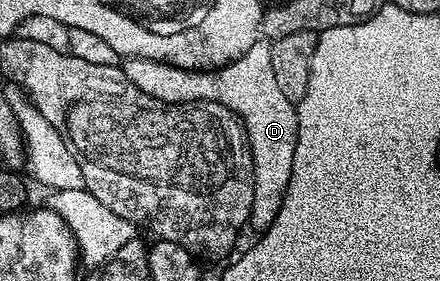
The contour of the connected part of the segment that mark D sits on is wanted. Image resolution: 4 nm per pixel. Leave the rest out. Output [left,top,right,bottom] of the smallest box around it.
[122,38,299,232]

